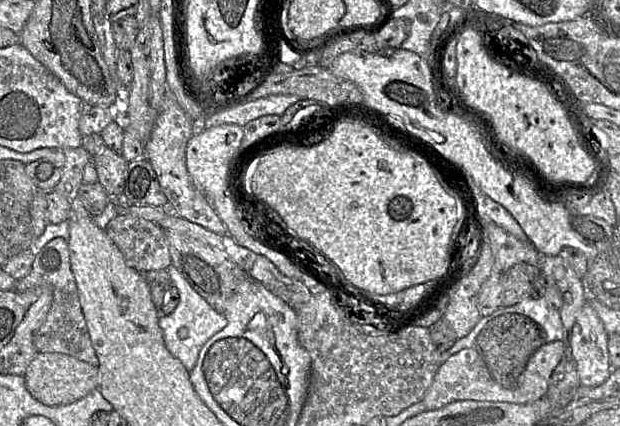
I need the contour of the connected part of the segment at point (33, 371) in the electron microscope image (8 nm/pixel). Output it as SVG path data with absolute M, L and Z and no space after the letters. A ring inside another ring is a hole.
M40 353L29 364L25 374L26 388L39 402L47 406L71 404L99 389L99 369L70 355Z

